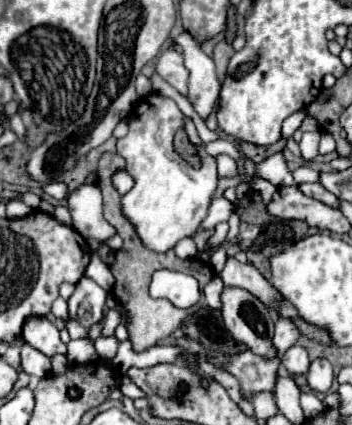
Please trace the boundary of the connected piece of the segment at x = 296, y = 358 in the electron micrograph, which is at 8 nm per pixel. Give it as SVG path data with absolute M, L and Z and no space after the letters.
M291 346L285 354L283 354L283 358L281 358L281 364L287 368L287 372L289 374L307 374L309 372L309 364L311 364L311 360L309 360L309 354L307 354L307 350L303 348L303 346Z

